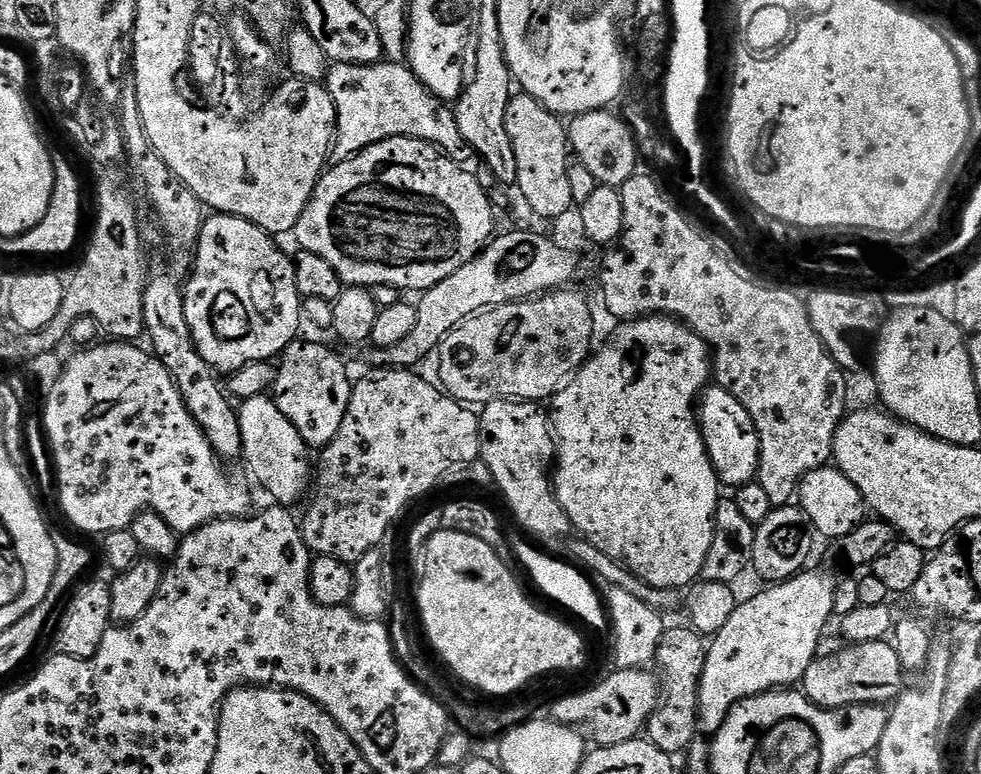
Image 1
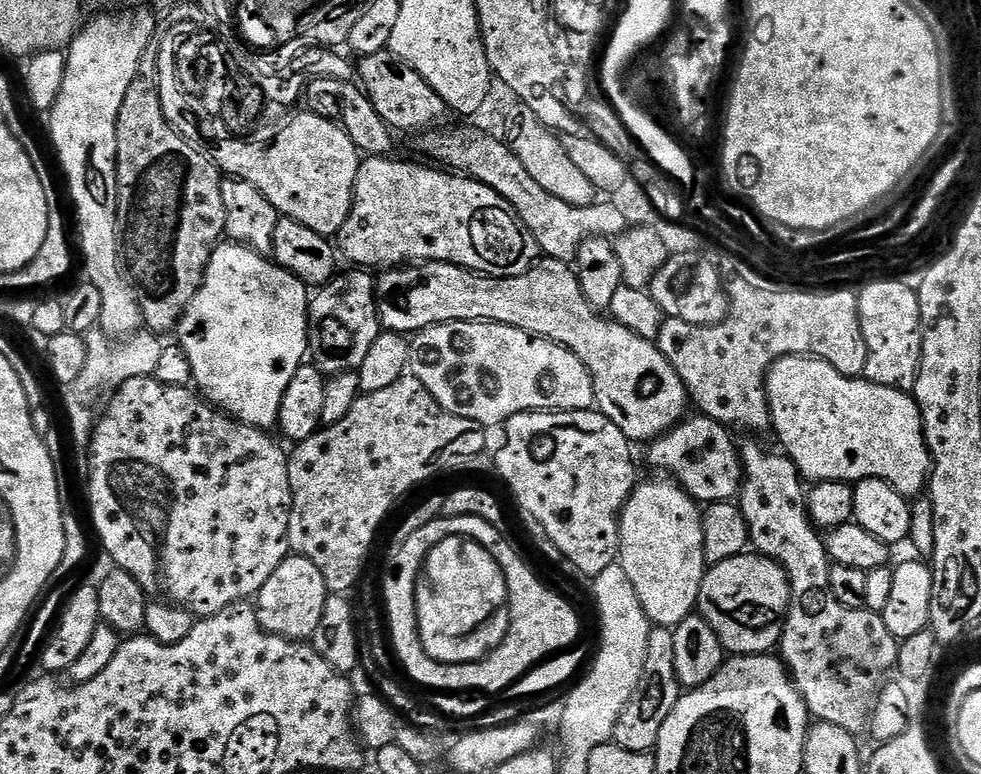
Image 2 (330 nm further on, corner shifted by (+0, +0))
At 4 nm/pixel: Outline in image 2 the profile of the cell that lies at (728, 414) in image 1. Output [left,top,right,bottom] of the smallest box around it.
[376,258,689,442]

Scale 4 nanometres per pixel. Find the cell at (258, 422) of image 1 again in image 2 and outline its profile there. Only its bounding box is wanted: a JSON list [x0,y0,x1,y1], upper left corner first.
[174,242,309,429]

